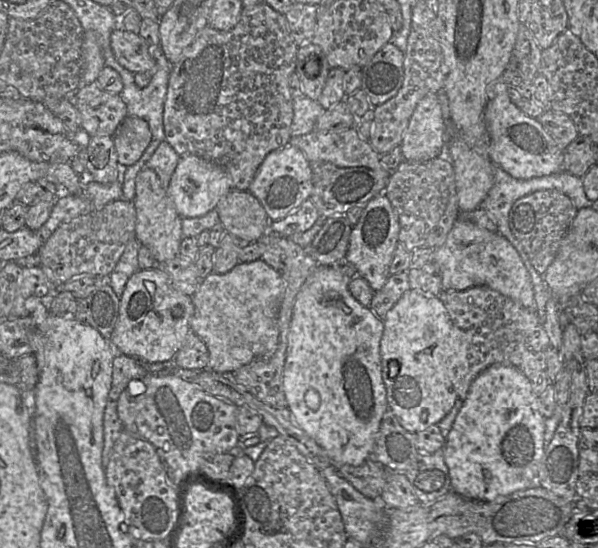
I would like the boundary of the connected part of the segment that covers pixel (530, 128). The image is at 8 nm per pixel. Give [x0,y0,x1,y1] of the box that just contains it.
[485,77,563,179]

